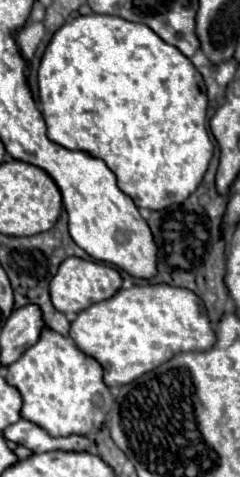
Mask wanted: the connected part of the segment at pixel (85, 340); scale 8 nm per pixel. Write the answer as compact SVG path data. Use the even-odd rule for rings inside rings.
M124 282L124 290L112 298L82 310L70 324L70 338L82 352L100 362L108 388L130 384L178 352L208 350L216 342L204 302L194 292L166 284L138 286L132 282Z

